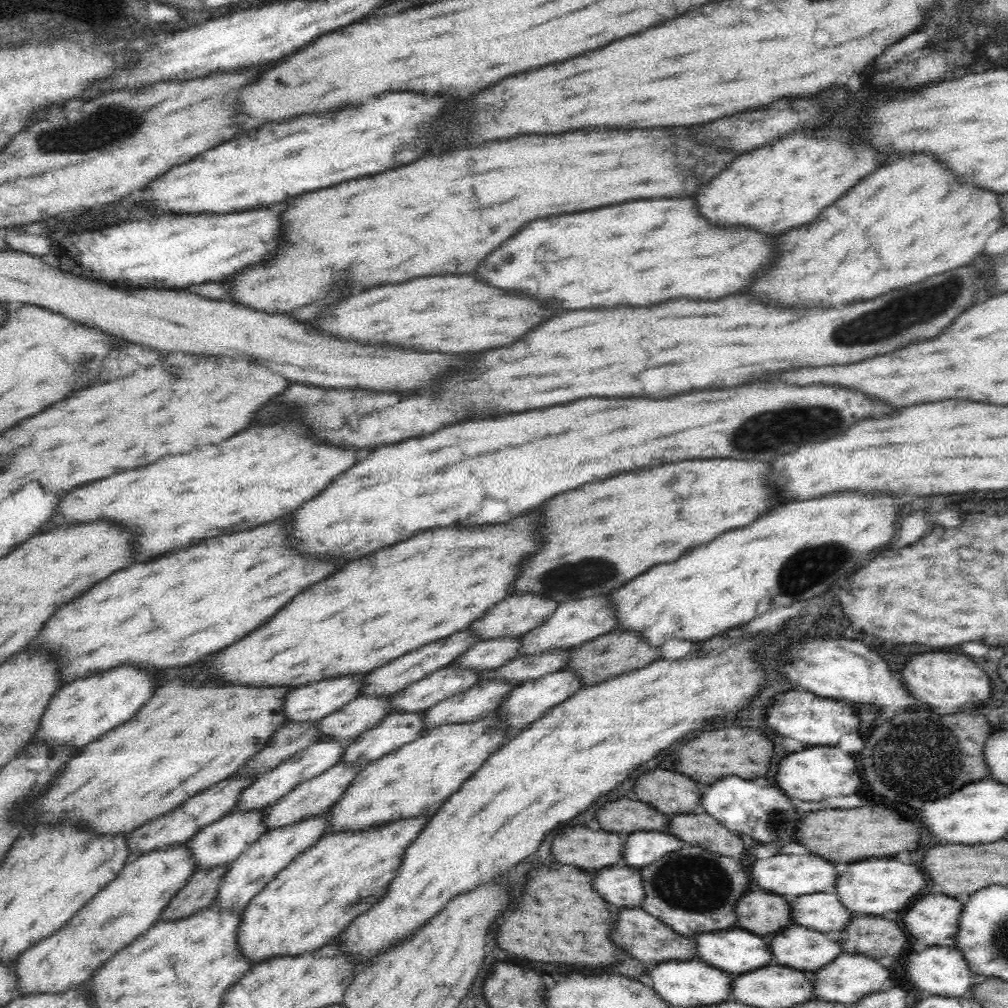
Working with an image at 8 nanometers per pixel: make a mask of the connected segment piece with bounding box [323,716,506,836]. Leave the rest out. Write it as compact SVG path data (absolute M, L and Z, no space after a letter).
M490 716L480 722L426 730L414 742L360 768L342 796L329 806L329 826L323 836L348 830L364 832L374 828L374 824L386 824L386 820L402 820L402 816L431 817L490 755L500 750L500 744L506 744L504 736Z

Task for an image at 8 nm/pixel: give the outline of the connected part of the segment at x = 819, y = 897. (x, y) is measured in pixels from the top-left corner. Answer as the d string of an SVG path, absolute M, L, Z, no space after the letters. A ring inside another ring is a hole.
M833 891L791 898L793 923L816 932L842 932L843 926L852 918Z

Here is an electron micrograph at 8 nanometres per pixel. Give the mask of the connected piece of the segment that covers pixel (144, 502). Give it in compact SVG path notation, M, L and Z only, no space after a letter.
M276 426L274 428L258 428L258 430L250 430L250 432L242 432L238 436L232 436L218 446L208 446L208 448L192 452L192 454L168 456L168 458L162 458L162 460L158 460L150 466L144 466L140 470L114 474L106 480L98 480L98 482L92 482L88 486L74 488L72 492L66 494L66 500L62 500L62 508L58 508L58 516L54 516L54 520L50 520L50 524L46 524L46 528L54 528L54 524L70 524L70 520L98 520L98 516L110 516L110 520L122 520L122 524L138 524L138 532L142 532L142 536L138 536L138 544L142 544L142 548L138 548L138 552L142 552L142 556L146 556L146 558L160 556L162 552L174 552L174 548L190 548L190 544L196 544L198 540L202 540L206 536L220 536L226 532L242 532L242 528L254 528L254 524L268 524L270 520L278 520L280 516L296 510L302 502L314 498L320 490L324 490L330 484L330 480L334 476L348 470L354 462L356 462L356 452L336 450L336 448L314 444L308 438L304 438L296 428L276 428Z

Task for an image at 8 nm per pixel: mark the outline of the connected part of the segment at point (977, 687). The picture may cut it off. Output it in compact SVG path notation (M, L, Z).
M926 652L916 654L902 666L902 680L906 680L906 690L916 702L926 704L932 712L938 714L954 714L964 708L974 708L990 696L990 682L980 668L972 660L960 654L940 654Z

